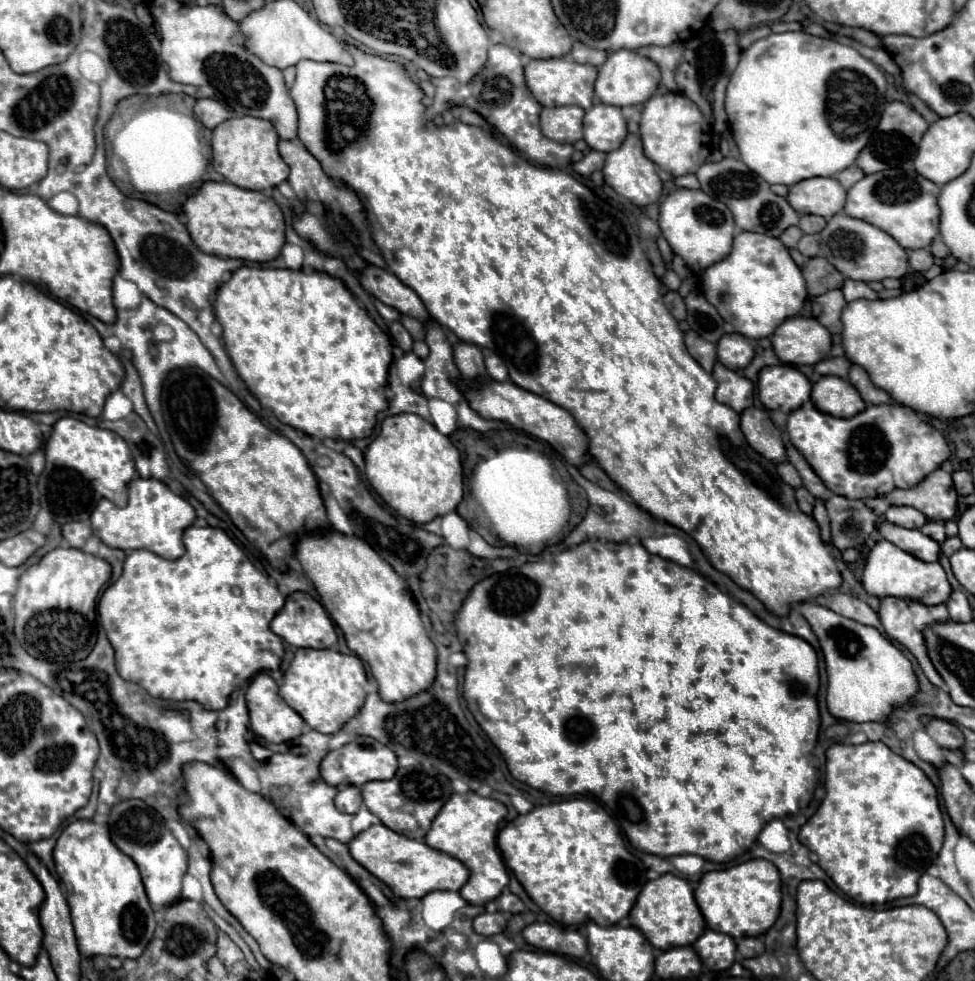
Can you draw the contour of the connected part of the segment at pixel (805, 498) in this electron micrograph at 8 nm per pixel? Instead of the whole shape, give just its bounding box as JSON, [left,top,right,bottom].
[795,487,815,517]

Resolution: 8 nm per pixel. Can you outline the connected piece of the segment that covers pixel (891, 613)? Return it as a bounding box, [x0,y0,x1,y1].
[879,597,949,687]

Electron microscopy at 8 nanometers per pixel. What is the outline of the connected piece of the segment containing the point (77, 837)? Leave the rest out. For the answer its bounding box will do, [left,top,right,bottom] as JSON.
[53,821,157,959]

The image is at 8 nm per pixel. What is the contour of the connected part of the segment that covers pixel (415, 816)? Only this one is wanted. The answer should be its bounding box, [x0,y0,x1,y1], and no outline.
[353,767,453,841]

